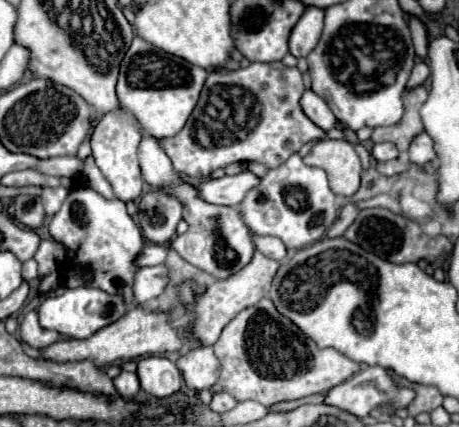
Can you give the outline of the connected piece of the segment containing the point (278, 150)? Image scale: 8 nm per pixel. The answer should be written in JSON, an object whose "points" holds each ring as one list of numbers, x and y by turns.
{"points":[[281,61,251,63,245,69,229,73,213,71,185,127,159,143,171,159,173,169,187,177,205,179,211,171,239,161,257,161,275,169,297,153,301,145,325,135,325,131,309,121,299,107,303,91,299,69,287,67]]}

